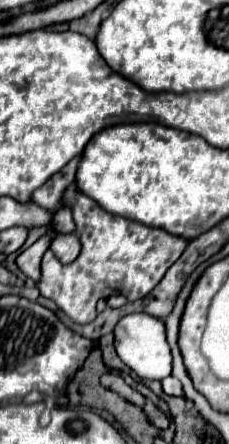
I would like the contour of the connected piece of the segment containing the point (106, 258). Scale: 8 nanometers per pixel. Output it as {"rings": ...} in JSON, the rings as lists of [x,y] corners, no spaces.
{"rings":[[[75,181],[64,191],[62,201],[64,205],[72,207],[72,217],[78,225],[78,237],[82,237],[82,253],[74,263],[62,265],[48,251],[42,259],[38,289],[76,323],[84,325],[94,321],[98,299],[110,297],[110,293],[124,293],[128,301],[146,297],[146,293],[158,285],[168,267],[182,255],[186,247],[184,239],[174,237],[162,229],[152,229],[104,211],[90,197],[78,193]]]}

